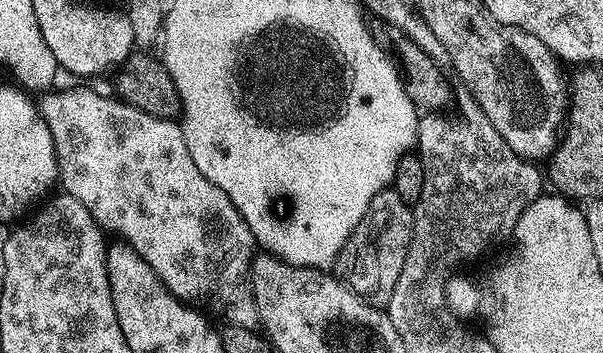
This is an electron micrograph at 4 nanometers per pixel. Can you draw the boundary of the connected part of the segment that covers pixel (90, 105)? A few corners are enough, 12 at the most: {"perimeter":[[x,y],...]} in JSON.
{"perimeter":[[40,95],[60,189],[186,306],[257,330],[253,233],[180,125]]}

